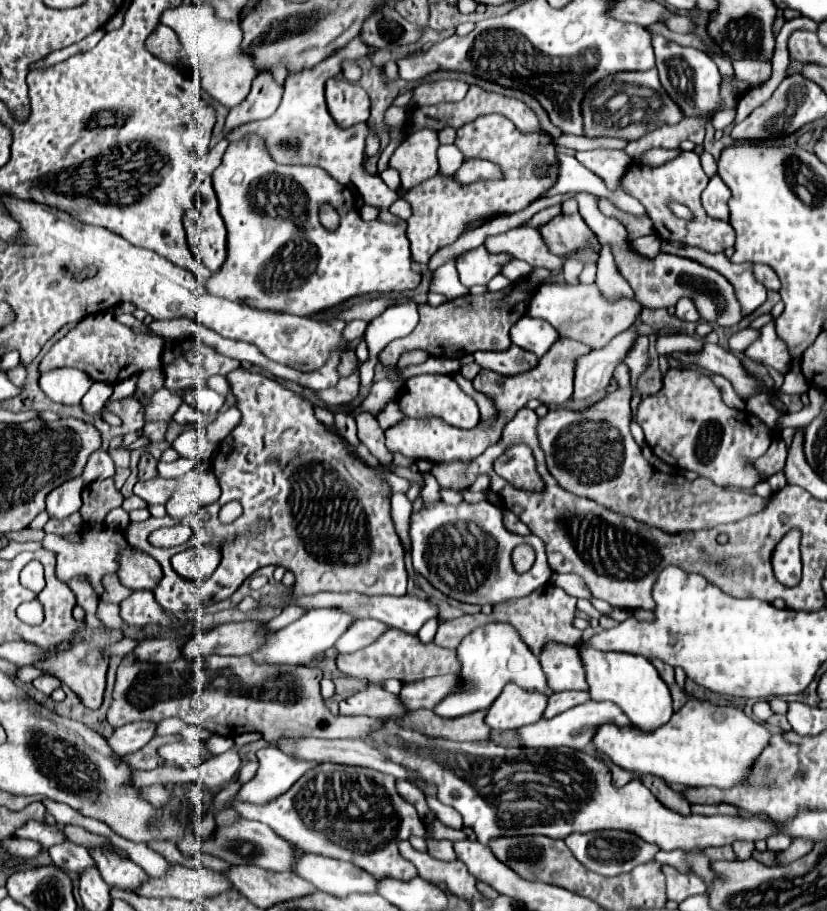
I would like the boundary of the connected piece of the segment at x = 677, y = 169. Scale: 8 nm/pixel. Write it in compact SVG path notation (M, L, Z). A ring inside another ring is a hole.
M681 151L675 159L663 163L659 167L631 163L623 175L623 187L625 187L625 191L629 191L629 195L633 195L637 201L641 201L641 205L645 207L647 215L653 221L655 233L663 241L681 241L683 245L699 247L707 253L723 253L727 247L735 245L733 227L725 221L711 219L701 205L701 191L707 187L707 175L701 169L701 161L695 151ZM671 201L687 205L693 211L693 221L683 221L683 219L675 217L673 211L669 209Z

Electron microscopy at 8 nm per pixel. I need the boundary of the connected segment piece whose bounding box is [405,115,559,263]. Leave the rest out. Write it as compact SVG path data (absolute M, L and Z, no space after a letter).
M483 115L457 129L455 145L463 153L465 161L487 159L499 165L503 179L459 185L453 175L437 173L435 177L407 191L405 201L409 201L413 207L407 237L411 241L411 253L417 263L427 263L437 249L455 243L475 221L523 211L557 183L559 159L555 145L551 143L551 135L545 131L523 133L507 117Z

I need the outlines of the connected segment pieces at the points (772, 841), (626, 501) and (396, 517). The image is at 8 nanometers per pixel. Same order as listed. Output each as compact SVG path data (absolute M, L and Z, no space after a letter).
M775 833L767 839L767 847L773 851L785 851L791 845L791 837L783 835L783 833Z
M619 363L613 371L613 379L617 381L619 389L615 389L613 393L603 397L593 409L589 409L585 413L575 413L575 411L559 407L559 409L551 409L543 419L539 419L539 441L545 451L549 471L553 473L553 477L559 481L559 485L565 491L569 491L577 497L591 499L619 515L633 517L635 521L655 527L655 529L661 529L665 533L699 531L699 529L717 527L721 523L733 523L733 521L745 519L747 515L759 513L767 505L769 499L761 499L757 495L749 495L739 489L731 491L731 489L719 487L707 477L687 481L681 475L669 475L669 473L655 475L655 469L651 465L649 465L649 493L647 493L647 459L643 457L641 447L635 443L635 439L629 431L629 423L631 423L629 401L631 401L631 393L633 393L629 367L625 363Z
M393 493L391 497L391 519L404 548L411 553L412 546L409 537L411 513L411 501L403 493Z

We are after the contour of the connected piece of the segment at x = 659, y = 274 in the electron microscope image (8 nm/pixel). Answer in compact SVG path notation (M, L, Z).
M577 193L575 199L579 201L579 213L585 219L585 223L591 227L593 233L597 233L599 243L607 243L611 245L613 251L613 259L617 263L619 273L627 279L627 283L631 285L631 289L635 291L635 299L641 305L651 305L651 307L671 307L677 305L677 301L681 297L691 297L695 301L701 301L701 309L707 309L707 321L709 323L717 323L717 325L737 325L743 315L741 315L741 307L737 303L733 285L717 271L687 259L687 257L679 257L679 255L669 255L669 253L659 253L657 257L649 259L639 255L637 251L633 251L627 229L623 227L623 223L619 223L617 219L605 217L599 209L597 209L597 201L593 195L589 193Z

